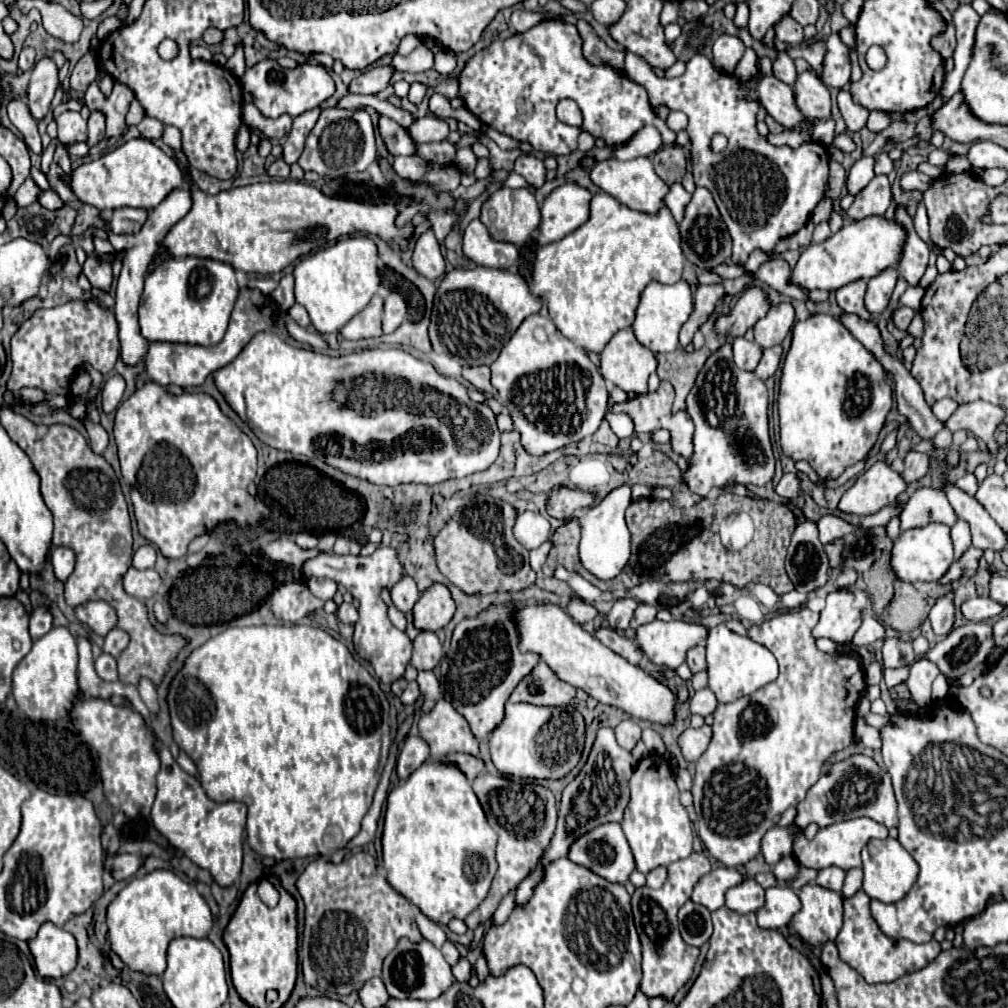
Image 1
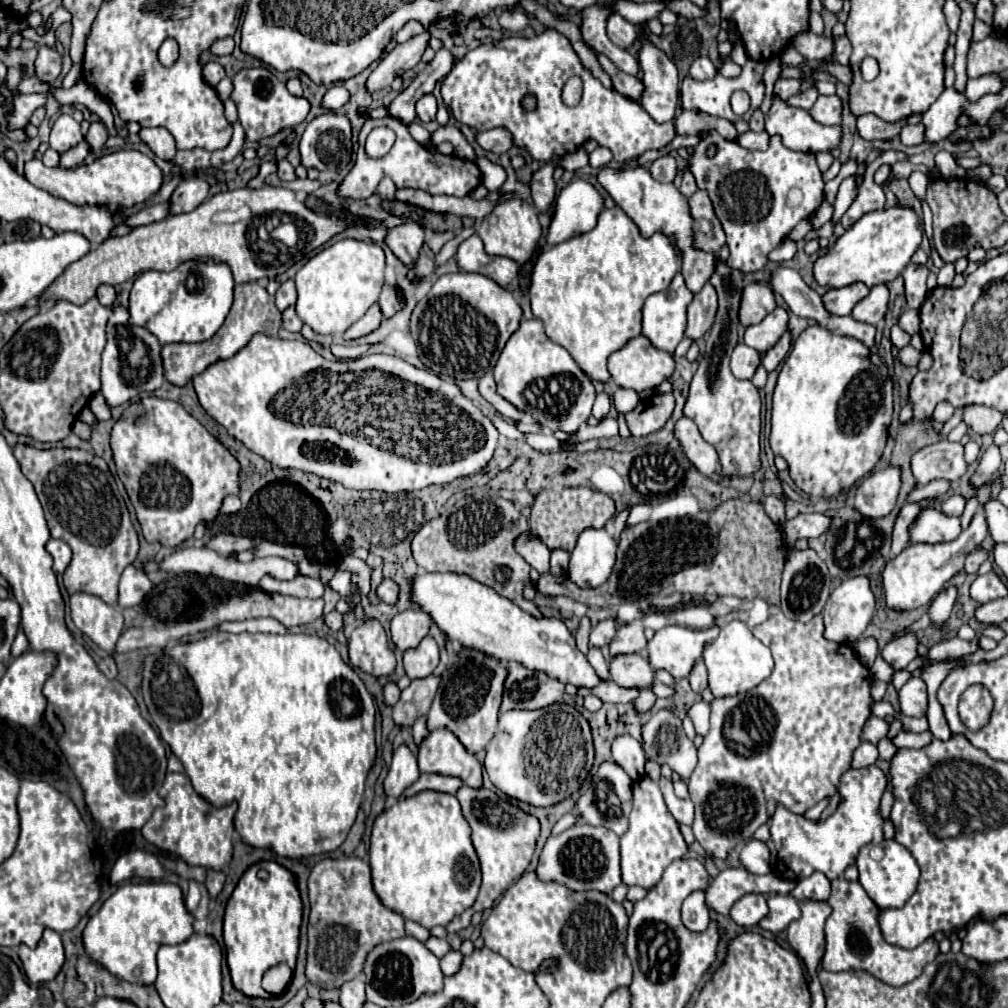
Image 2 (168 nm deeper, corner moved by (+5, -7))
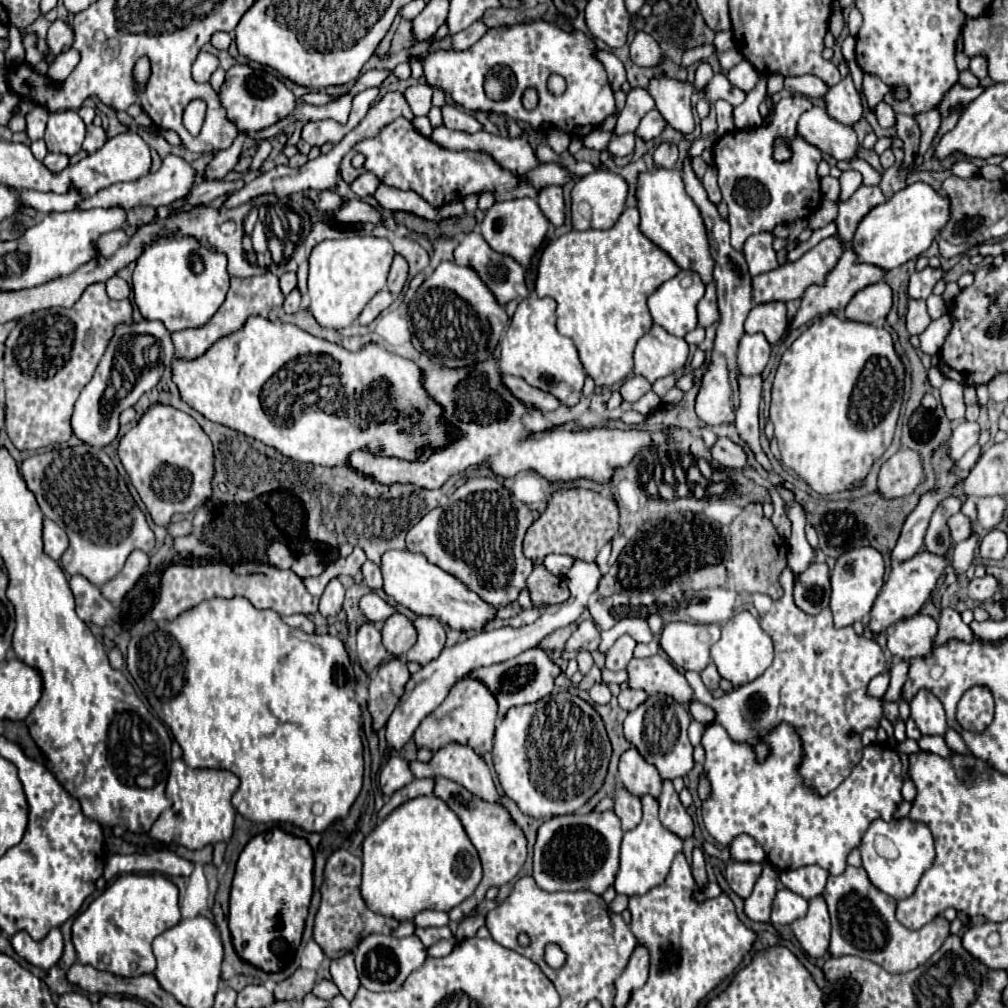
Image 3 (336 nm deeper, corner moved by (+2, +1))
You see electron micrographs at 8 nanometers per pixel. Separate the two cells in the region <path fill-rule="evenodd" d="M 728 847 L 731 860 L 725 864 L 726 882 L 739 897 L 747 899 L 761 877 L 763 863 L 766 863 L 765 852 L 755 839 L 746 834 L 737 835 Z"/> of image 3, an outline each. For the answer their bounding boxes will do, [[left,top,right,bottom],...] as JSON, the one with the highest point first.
[[728,835,766,863],[724,860,763,899]]

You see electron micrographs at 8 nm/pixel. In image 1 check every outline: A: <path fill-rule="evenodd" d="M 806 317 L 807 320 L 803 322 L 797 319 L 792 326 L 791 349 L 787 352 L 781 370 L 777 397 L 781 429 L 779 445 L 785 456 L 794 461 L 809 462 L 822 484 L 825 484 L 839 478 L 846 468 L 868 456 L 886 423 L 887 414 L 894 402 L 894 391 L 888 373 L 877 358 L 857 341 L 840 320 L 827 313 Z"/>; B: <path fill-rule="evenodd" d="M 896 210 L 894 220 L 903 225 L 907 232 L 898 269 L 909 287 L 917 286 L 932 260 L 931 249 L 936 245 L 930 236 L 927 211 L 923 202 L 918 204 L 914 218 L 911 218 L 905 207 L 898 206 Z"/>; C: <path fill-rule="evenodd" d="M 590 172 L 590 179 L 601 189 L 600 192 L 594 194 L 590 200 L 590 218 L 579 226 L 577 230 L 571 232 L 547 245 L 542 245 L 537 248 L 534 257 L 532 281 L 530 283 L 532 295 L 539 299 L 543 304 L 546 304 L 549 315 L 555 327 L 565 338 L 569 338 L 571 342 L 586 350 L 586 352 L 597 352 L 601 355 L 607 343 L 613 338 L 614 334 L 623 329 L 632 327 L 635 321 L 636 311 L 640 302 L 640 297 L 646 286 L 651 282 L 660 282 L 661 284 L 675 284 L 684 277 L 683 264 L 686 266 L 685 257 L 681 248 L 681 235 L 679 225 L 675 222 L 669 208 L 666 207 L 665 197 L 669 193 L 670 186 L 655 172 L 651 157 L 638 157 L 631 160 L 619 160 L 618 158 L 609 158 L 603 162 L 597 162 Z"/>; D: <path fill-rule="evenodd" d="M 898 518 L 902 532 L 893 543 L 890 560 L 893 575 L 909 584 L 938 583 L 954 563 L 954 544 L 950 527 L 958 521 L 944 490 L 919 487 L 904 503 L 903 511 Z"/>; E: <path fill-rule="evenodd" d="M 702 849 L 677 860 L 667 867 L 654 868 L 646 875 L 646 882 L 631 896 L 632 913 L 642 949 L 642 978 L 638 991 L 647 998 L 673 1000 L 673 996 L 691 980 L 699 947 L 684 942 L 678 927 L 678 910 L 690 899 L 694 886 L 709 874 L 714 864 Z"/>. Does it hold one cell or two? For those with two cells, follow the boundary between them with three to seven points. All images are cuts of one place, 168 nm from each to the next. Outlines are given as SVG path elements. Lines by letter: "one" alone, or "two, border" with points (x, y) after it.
A: one
B: two, border (914, 218), (912, 220), (914, 231), (930, 249)
C: two, border (601, 191), (606, 191), (629, 208), (639, 211), (655, 213), (661, 207), (665, 207)
D: two, border (949, 527), (945, 523), (932, 522), (924, 526), (902, 531)
E: two, border (666, 867), (666, 877), (659, 887), (654, 888), (643, 885)

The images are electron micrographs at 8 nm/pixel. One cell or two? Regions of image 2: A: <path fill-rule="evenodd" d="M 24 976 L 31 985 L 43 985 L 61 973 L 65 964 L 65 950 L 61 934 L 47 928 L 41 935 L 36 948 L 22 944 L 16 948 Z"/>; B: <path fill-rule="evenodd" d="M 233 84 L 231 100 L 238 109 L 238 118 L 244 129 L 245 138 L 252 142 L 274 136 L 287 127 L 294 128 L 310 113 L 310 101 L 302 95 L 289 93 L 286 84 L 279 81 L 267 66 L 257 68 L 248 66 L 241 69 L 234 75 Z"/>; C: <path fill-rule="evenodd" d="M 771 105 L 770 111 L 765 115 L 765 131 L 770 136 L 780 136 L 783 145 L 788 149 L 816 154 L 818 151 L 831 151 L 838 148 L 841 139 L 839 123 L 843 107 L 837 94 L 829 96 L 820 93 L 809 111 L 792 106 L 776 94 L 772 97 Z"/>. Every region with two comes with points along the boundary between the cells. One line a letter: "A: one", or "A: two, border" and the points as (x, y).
A: one
B: one
C: two, border (808, 111), (821, 124), (838, 125)

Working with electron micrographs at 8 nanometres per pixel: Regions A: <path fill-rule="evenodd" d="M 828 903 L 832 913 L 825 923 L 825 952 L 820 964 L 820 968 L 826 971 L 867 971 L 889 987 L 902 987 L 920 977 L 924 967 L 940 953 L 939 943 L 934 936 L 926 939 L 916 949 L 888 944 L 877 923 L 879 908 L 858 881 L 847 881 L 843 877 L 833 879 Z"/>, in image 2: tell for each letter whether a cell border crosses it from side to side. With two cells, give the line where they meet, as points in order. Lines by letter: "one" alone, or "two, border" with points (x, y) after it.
A: one

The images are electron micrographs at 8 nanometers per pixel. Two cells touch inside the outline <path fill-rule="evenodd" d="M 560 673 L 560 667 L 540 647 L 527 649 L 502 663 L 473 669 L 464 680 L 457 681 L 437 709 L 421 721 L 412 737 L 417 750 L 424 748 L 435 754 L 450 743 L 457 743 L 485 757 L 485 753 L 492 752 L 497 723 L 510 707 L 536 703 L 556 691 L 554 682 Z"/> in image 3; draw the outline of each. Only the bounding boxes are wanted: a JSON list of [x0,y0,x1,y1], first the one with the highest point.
[[465,647,562,721],[412,678,498,757]]

